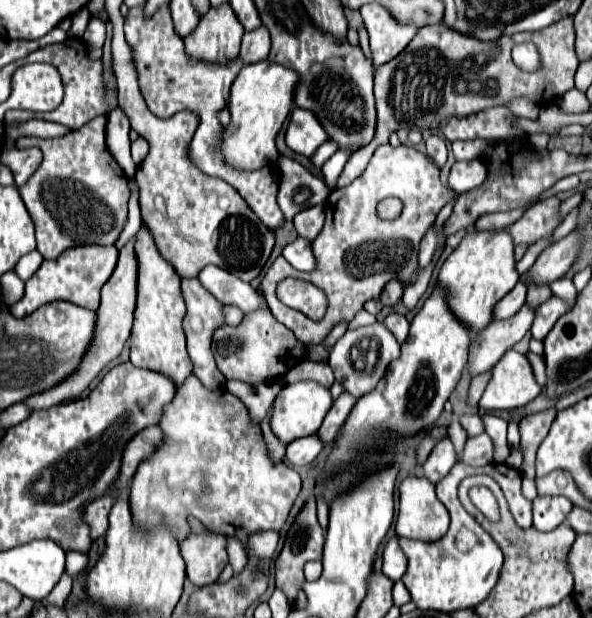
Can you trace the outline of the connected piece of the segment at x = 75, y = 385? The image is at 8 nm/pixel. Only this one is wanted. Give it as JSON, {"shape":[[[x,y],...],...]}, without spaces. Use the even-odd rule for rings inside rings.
{"shape":[[[133,239],[119,251],[119,261],[117,267],[113,271],[113,275],[109,277],[109,281],[105,283],[105,287],[101,289],[101,305],[97,309],[97,321],[95,321],[95,331],[93,331],[93,339],[89,343],[89,349],[85,351],[79,367],[73,371],[73,375],[69,375],[67,379],[63,379],[61,383],[57,383],[55,387],[51,387],[49,391],[37,393],[27,397],[23,403],[31,409],[31,411],[41,411],[41,409],[49,409],[53,405],[59,405],[67,399],[73,399],[77,395],[81,395],[81,391],[85,391],[89,387],[89,383],[101,373],[101,369],[113,361],[115,357],[119,357],[125,341],[131,335],[131,325],[133,325],[133,311],[135,311],[135,297],[137,297],[137,287],[135,287],[135,279],[137,279],[137,259],[135,259],[135,251],[133,251]]]}

